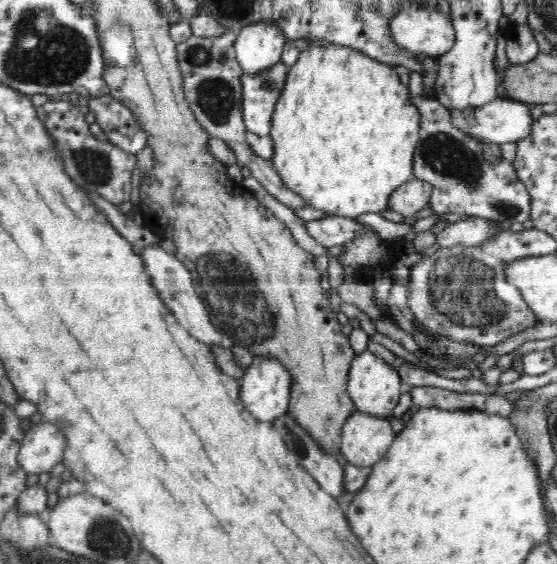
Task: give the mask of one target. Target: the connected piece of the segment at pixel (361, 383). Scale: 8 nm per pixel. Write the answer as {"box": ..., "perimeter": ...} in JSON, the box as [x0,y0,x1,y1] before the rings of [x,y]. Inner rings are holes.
{"box":[347,350,404,418],"perimeter":[[[369,350],[354,356],[348,375],[347,393],[354,402],[355,412],[365,412],[377,415],[379,418],[389,418],[399,402],[401,390],[404,390],[404,385],[400,373],[381,357],[369,352]]]}

